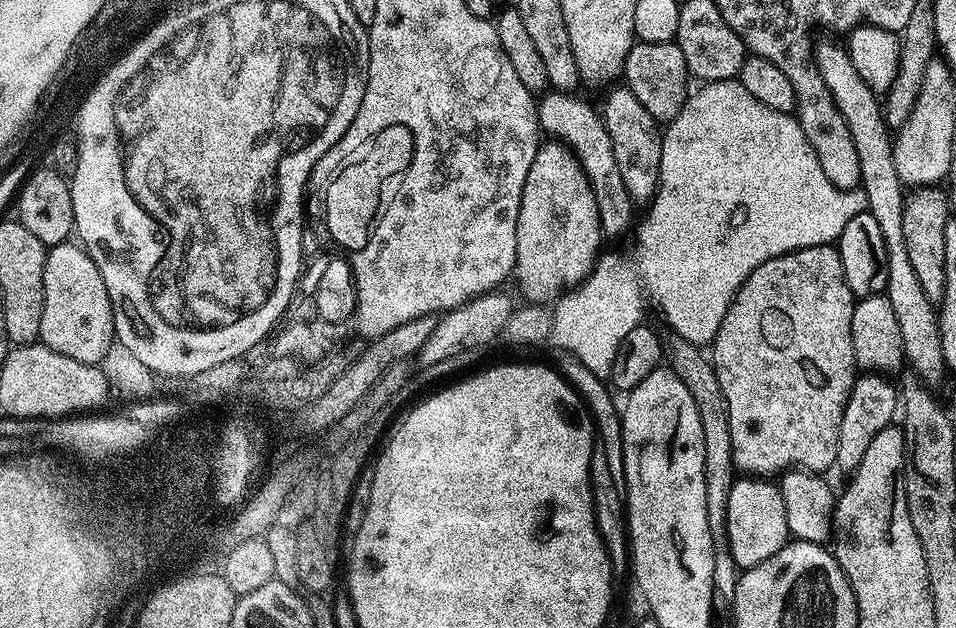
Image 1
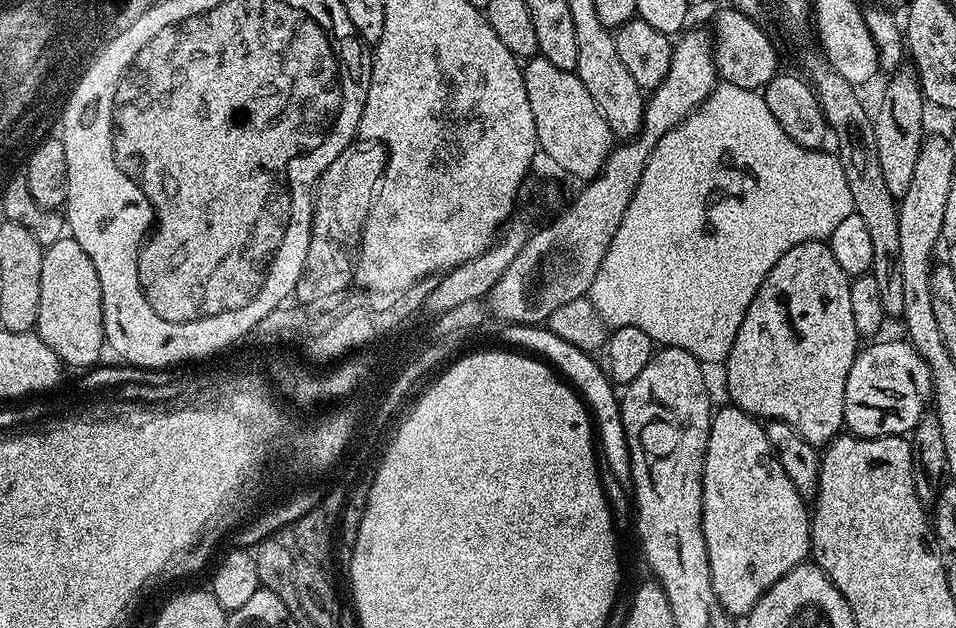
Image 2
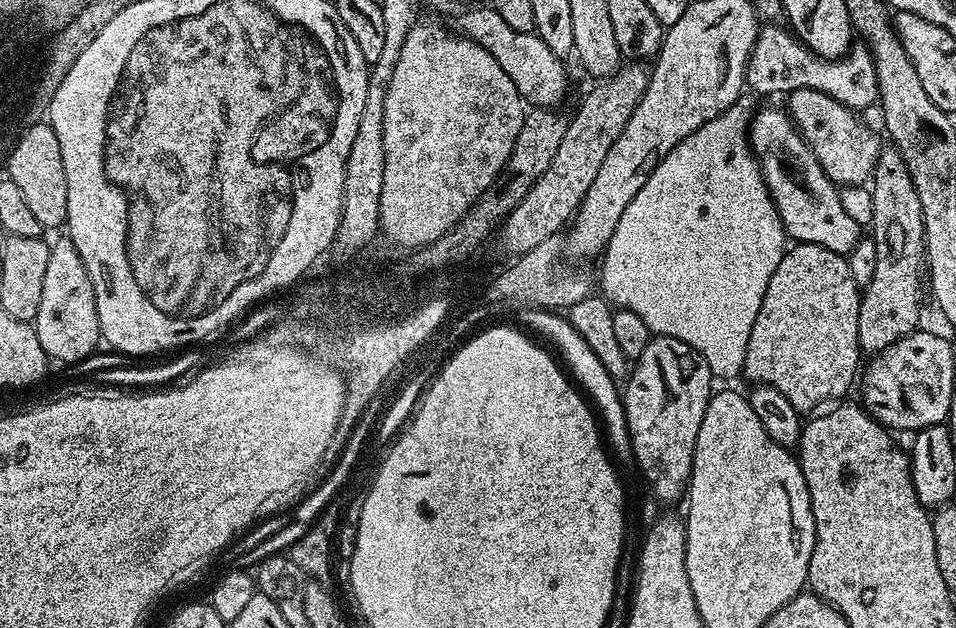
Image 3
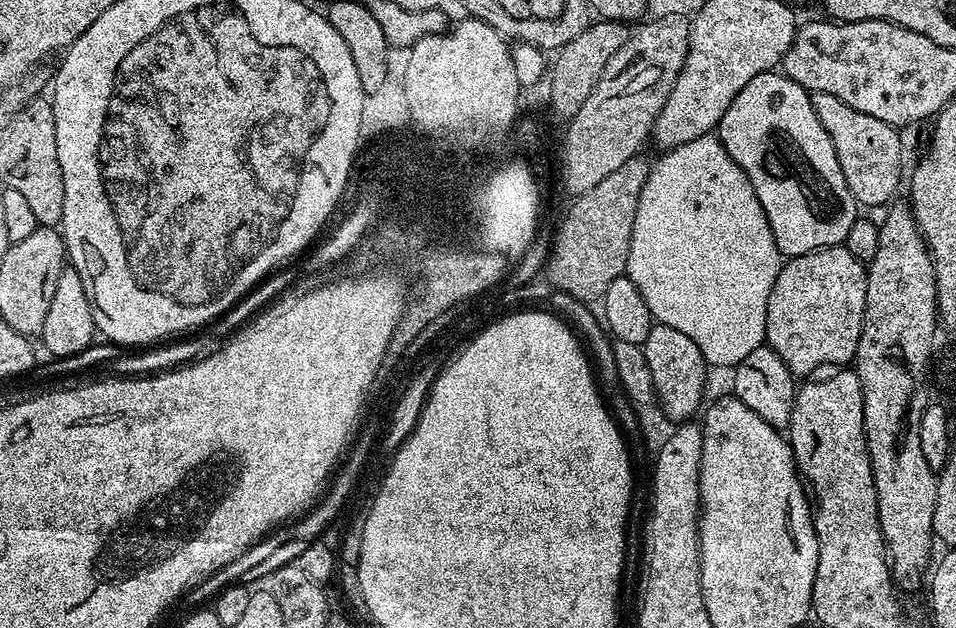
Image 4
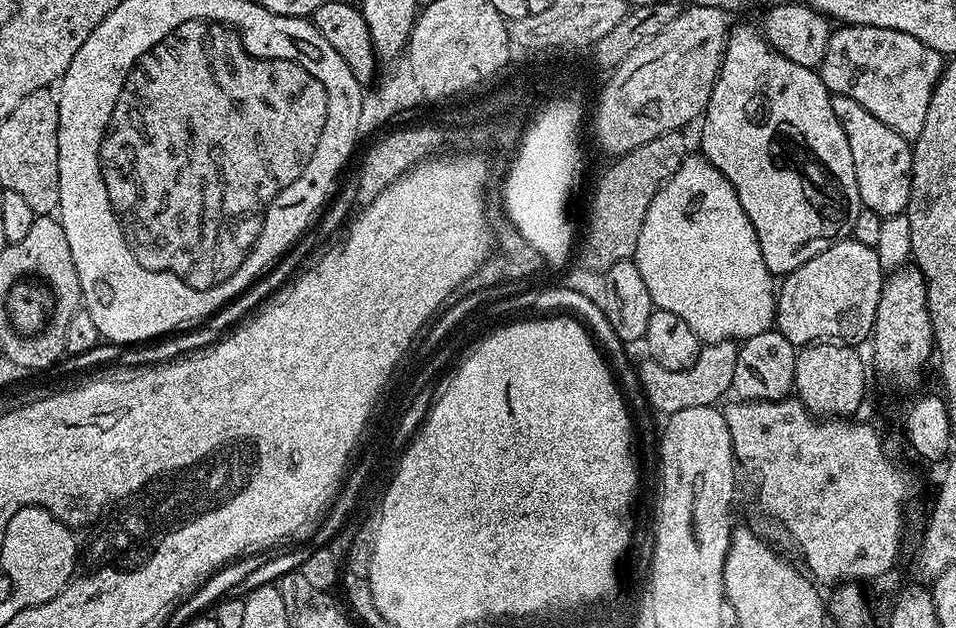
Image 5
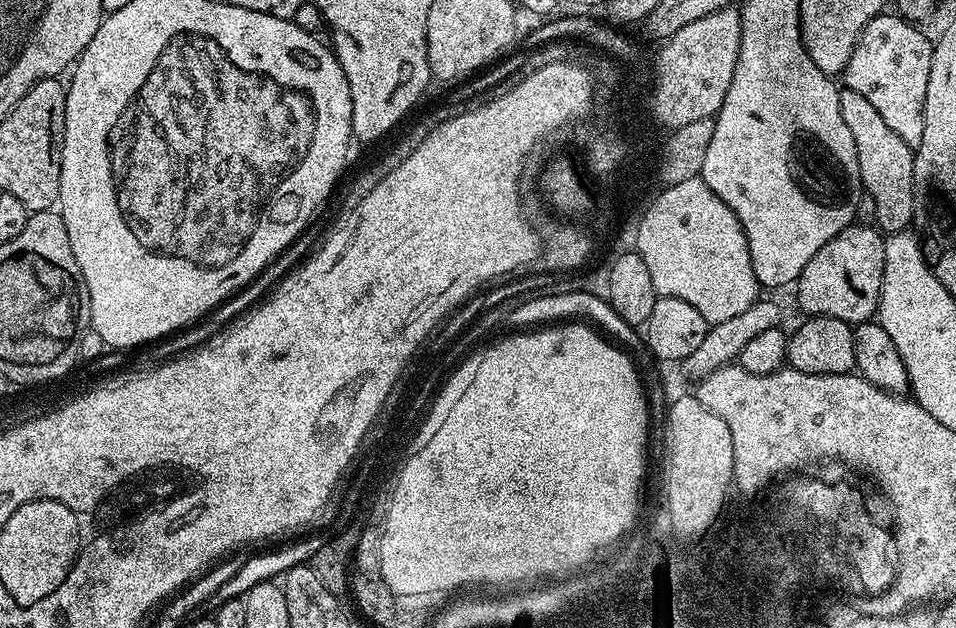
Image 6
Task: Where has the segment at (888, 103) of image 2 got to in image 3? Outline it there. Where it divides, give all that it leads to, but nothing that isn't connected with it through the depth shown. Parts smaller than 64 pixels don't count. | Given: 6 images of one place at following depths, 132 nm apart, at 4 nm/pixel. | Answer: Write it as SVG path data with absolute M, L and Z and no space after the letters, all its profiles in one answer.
M881 147L871 188L870 239L878 246L878 263L874 278L863 289L860 298L858 338L865 353L875 354L921 327L920 291L926 288L926 257L922 202L918 202L918 190L914 190L910 170L906 170L906 162L896 147Z

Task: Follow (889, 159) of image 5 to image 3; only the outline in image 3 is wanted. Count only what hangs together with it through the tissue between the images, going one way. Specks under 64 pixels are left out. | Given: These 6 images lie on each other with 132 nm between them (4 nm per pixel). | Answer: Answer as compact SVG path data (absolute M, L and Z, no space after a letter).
M794 90L787 93L786 100L786 111L810 146L812 159L820 163L832 183L837 186L867 185L876 169L882 147L875 130L863 124L853 109L830 98L830 94L822 94L822 90Z

